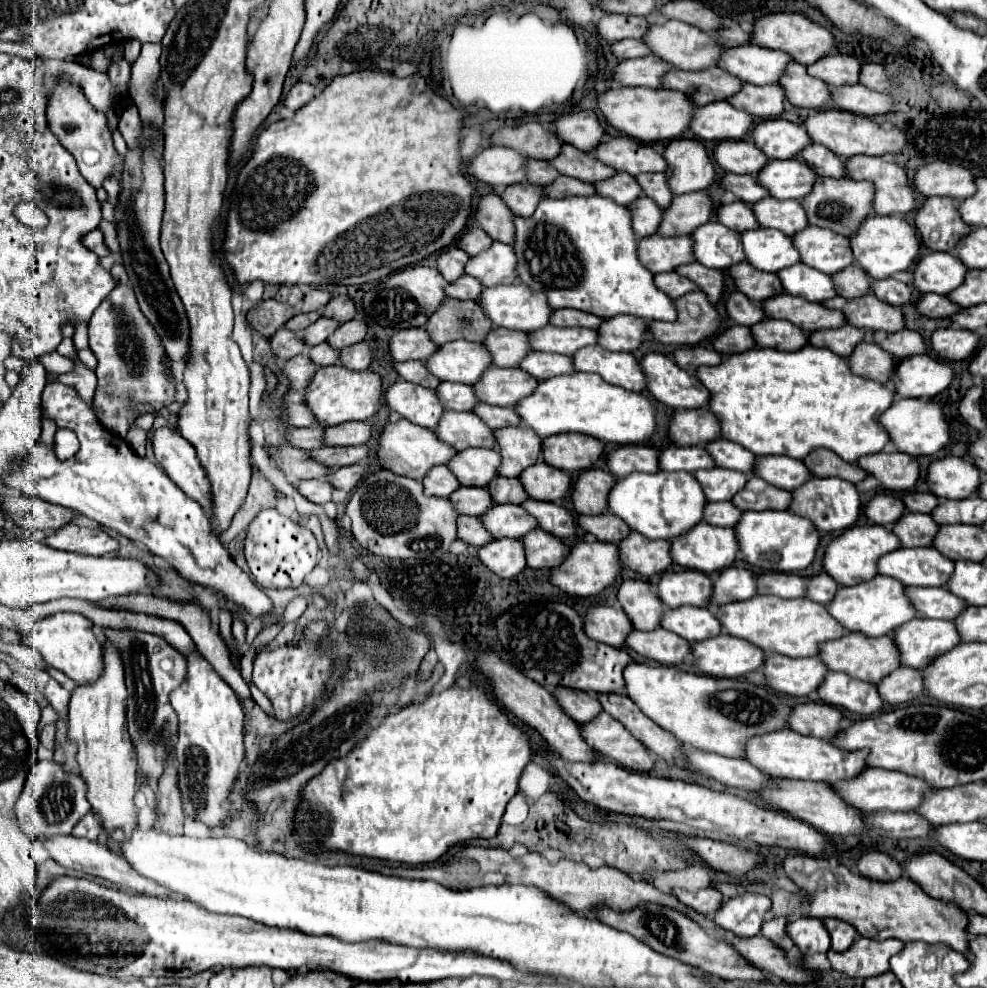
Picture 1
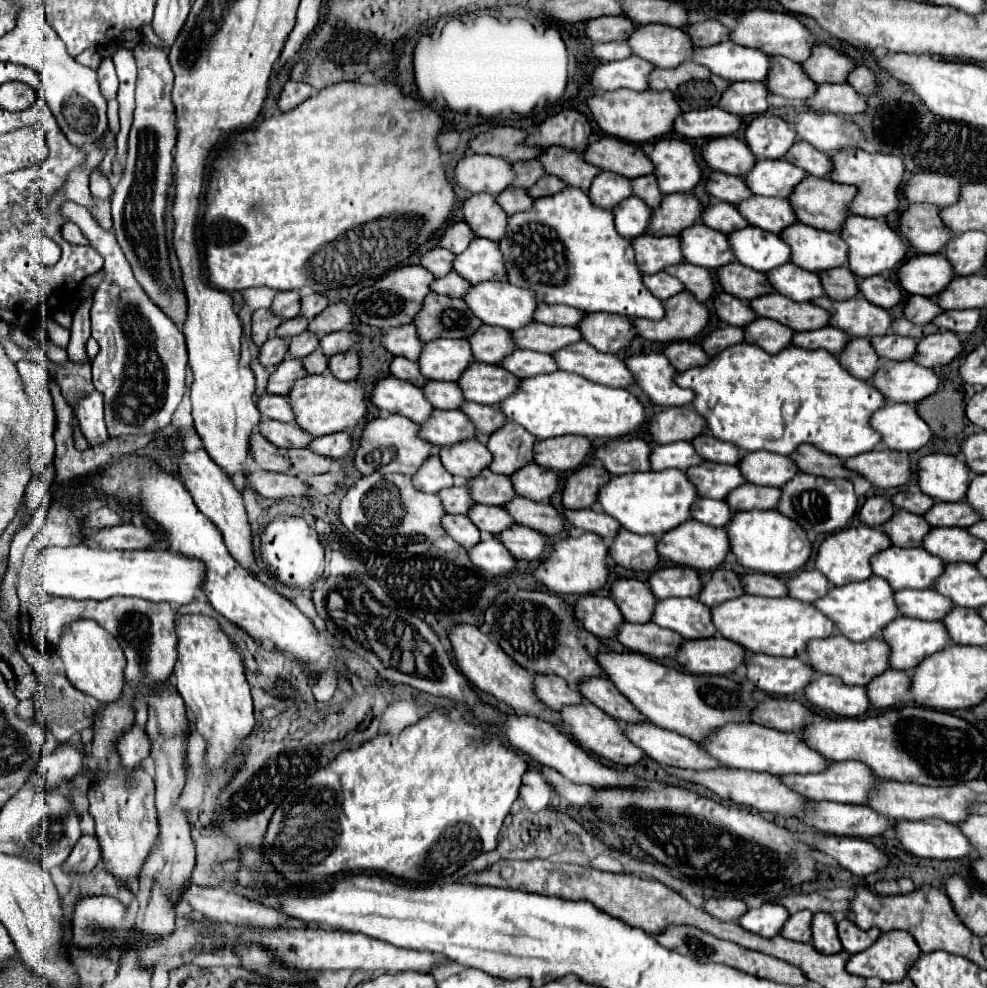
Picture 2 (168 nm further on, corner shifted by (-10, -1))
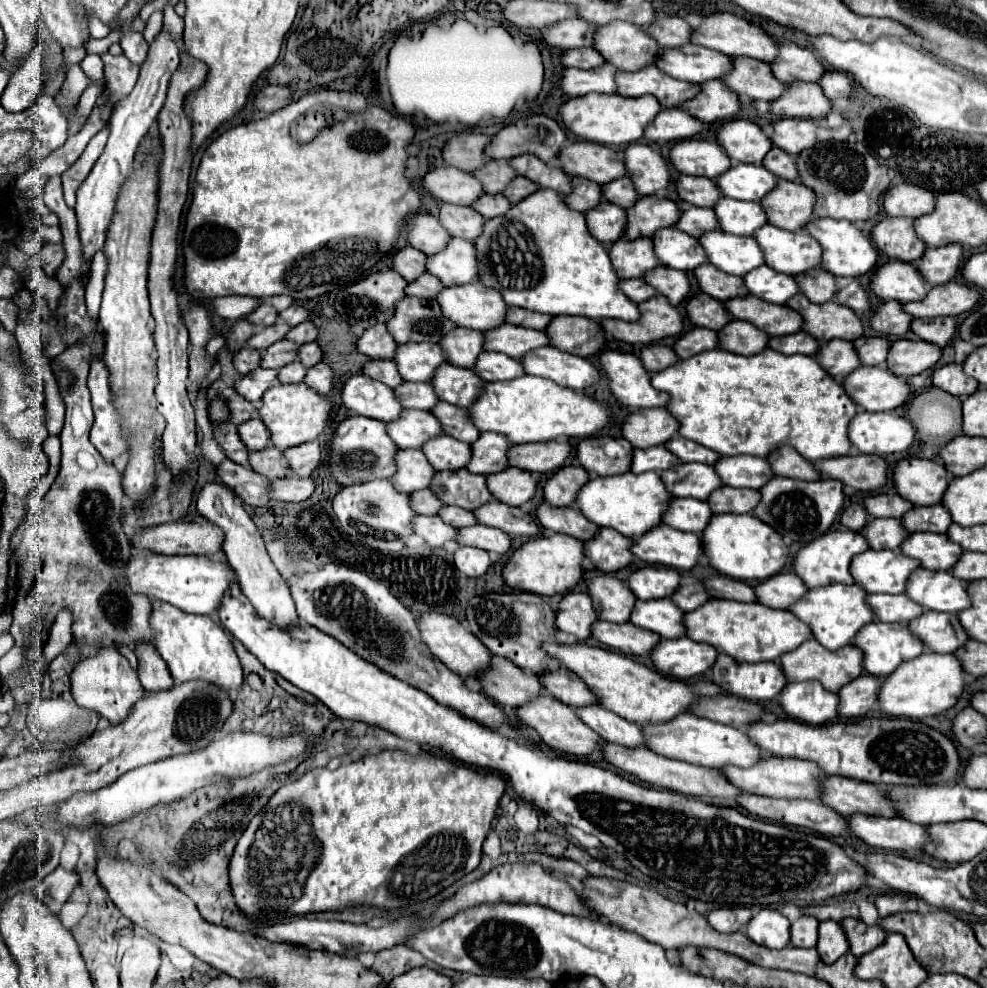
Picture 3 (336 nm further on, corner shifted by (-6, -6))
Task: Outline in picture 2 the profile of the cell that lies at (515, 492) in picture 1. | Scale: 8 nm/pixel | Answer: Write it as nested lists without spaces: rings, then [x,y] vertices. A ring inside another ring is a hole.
[[[491,470],[481,472],[475,480],[467,482],[467,486],[471,488],[473,500],[479,504],[503,506],[517,496],[515,488],[511,484],[511,478],[503,476],[503,474],[495,474]]]

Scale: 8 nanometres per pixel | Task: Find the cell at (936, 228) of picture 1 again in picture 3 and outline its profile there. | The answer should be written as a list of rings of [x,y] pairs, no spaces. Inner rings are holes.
[[[907,217],[881,219],[871,229],[871,239],[883,255],[905,263],[917,261],[925,251],[925,243],[915,235],[913,219]]]

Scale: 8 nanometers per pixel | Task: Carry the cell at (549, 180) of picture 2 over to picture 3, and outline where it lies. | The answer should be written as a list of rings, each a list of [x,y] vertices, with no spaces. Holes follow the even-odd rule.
[[[517,175],[515,181],[511,181],[511,185],[507,185],[507,189],[503,189],[501,195],[507,197],[507,199],[515,205],[515,203],[519,203],[521,199],[525,199],[527,195],[531,195],[531,193],[537,191],[537,189],[539,189],[539,187],[533,185],[533,181],[529,181],[529,179]]]

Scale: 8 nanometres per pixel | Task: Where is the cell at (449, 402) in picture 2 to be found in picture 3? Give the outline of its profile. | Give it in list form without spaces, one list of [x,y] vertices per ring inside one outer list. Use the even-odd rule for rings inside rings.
[[[403,383],[393,389],[395,397],[399,397],[399,403],[403,407],[411,409],[423,409],[429,411],[439,399],[431,387],[431,383]]]

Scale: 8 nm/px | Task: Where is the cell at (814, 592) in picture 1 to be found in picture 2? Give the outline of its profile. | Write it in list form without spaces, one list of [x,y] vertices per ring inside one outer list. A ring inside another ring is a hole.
[[[803,570],[797,576],[787,578],[787,586],[789,586],[789,596],[801,602],[815,602],[819,600],[819,596],[825,596],[831,590],[831,582],[819,570],[811,572]]]

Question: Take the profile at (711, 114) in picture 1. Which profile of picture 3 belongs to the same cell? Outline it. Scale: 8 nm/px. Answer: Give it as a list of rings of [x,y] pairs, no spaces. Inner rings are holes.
[[[661,109],[659,117],[655,117],[655,121],[651,121],[651,125],[647,125],[647,133],[643,133],[643,137],[653,143],[681,141],[681,139],[695,137],[703,127],[705,127],[705,123],[701,123],[699,119],[691,117],[685,111]]]

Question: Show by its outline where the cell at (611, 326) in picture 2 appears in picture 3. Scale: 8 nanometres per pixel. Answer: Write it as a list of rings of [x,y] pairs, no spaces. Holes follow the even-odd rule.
[[[557,315],[553,317],[545,333],[547,337],[551,337],[551,347],[579,357],[595,355],[605,343],[603,329],[599,327],[599,323],[587,317]]]

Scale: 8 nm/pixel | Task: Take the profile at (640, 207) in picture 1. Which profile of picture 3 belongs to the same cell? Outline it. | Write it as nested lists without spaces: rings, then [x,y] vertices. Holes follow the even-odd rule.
[[[603,201],[603,205],[597,205],[595,209],[591,209],[591,213],[585,213],[585,217],[587,217],[587,229],[591,229],[591,235],[597,241],[611,245],[623,237],[627,223],[625,209]]]

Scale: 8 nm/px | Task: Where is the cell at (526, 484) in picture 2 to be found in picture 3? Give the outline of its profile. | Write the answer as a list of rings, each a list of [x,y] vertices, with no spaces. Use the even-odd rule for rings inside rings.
[[[507,467],[503,469],[503,473],[487,475],[487,487],[491,489],[493,499],[511,507],[519,507],[535,495],[537,481],[531,477],[529,471]]]

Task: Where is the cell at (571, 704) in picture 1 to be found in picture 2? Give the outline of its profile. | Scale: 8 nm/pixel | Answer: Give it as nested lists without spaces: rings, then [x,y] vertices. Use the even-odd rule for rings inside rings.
[[[535,676],[535,692],[539,700],[553,712],[561,712],[565,706],[583,704],[585,698],[577,688],[571,688],[559,676]]]

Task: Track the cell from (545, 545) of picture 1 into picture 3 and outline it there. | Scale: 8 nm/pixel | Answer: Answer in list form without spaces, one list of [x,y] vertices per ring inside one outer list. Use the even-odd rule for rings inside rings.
[[[471,525],[471,527],[463,527],[459,529],[459,537],[455,537],[455,541],[459,545],[471,545],[471,547],[479,547],[485,549],[493,555],[503,555],[511,549],[511,537],[495,527],[487,527],[487,525]]]

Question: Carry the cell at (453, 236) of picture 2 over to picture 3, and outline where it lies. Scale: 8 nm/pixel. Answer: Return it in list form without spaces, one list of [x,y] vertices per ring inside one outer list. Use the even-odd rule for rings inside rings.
[[[417,213],[407,223],[407,241],[411,247],[423,251],[425,255],[441,251],[447,241],[449,233],[439,225],[439,219],[429,213]]]

